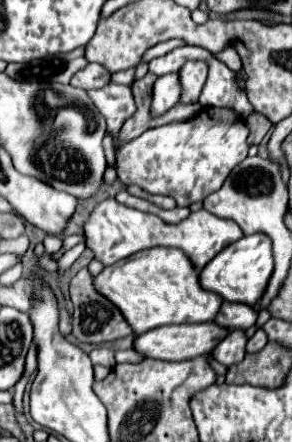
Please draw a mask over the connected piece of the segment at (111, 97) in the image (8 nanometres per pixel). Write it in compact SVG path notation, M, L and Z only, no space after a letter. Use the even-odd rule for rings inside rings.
M109 84L99 90L87 92L97 110L105 116L107 120L107 130L111 136L117 136L119 126L125 118L133 114L133 94L129 86L119 86L119 84Z

